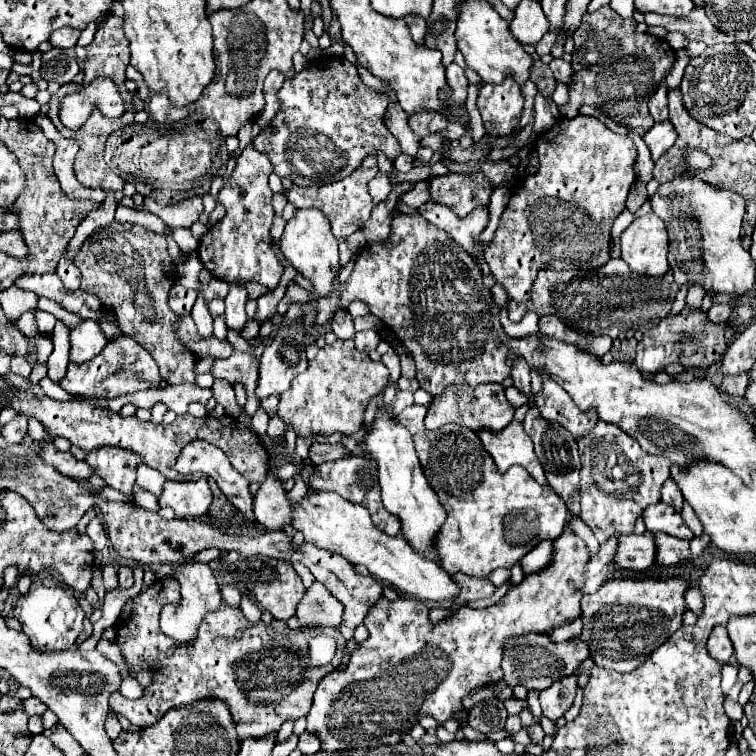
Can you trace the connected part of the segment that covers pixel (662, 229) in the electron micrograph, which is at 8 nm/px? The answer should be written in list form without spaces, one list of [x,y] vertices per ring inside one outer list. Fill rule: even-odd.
[[[650,212],[634,222],[622,232],[622,260],[632,272],[644,276],[664,276],[668,272],[668,234],[664,222]]]

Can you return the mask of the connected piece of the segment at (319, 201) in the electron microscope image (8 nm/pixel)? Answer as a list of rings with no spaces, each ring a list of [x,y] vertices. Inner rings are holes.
[[[368,156],[360,164],[360,168],[356,168],[348,178],[334,182],[334,184],[326,184],[326,186],[312,186],[312,188],[292,186],[290,190],[286,190],[286,198],[296,208],[318,208],[330,220],[332,232],[336,234],[336,238],[346,238],[354,230],[360,230],[372,214],[374,202],[372,202],[372,196],[368,192],[368,182],[376,176],[376,172],[378,172],[376,156]]]

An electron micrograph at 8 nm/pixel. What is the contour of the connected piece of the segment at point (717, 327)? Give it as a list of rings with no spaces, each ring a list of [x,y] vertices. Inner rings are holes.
[[[684,308],[678,314],[670,314],[662,318],[654,328],[646,330],[642,340],[638,342],[638,354],[636,354],[636,368],[642,372],[644,378],[652,380],[660,370],[664,370],[668,364],[678,362],[688,368],[702,368],[718,362],[732,340],[734,330],[726,324],[712,324],[702,310]]]

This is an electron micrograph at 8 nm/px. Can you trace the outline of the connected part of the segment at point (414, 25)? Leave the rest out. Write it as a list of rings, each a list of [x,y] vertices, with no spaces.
[[[406,16],[404,18],[408,28],[410,28],[410,34],[412,34],[412,40],[418,44],[418,46],[424,46],[424,34],[426,34],[426,20],[418,18],[418,16]]]

